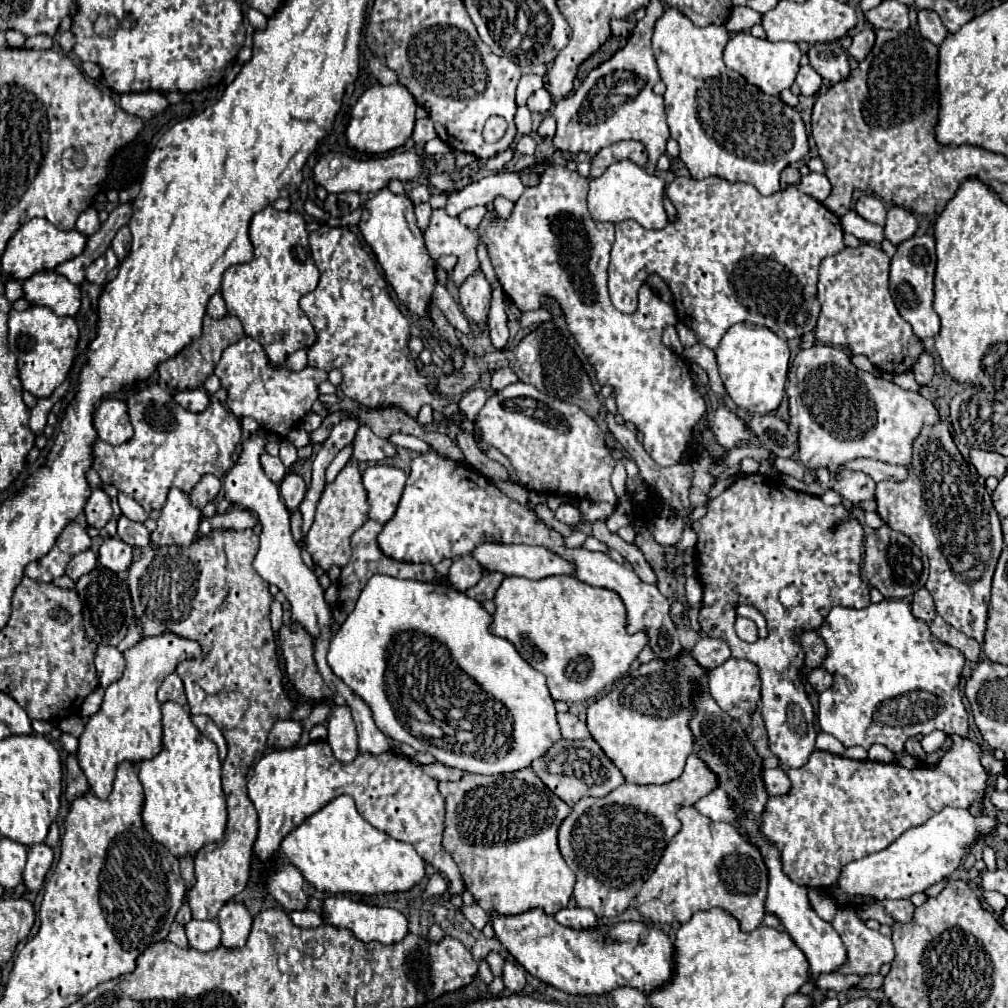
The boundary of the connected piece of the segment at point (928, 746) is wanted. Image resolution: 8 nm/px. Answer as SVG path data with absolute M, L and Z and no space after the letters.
M934 731L921 740L921 746L927 754L936 752L943 745L946 734L942 731Z

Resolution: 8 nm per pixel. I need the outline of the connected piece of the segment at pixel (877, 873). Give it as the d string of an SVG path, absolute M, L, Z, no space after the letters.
M944 808L936 816L932 816L926 824L918 828L906 830L894 844L888 848L870 854L862 860L854 860L844 866L840 874L840 882L836 886L834 902L850 902L856 894L870 896L874 900L882 898L910 898L916 892L924 892L932 884L940 882L944 876L950 876L968 854L968 850L976 844L978 836L986 838L996 834L998 820L986 812L980 816L972 816L968 810L960 808Z

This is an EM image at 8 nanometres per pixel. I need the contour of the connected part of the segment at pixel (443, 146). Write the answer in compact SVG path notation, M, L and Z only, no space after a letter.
M439 137L426 143L424 152L427 156L434 156L436 154L445 155L451 150L446 142L442 141Z

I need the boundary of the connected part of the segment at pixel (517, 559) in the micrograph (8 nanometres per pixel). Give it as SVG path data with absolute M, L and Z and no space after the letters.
M480 544L472 556L486 570L502 572L504 576L524 576L540 580L554 574L572 574L574 566L542 546L530 544Z

